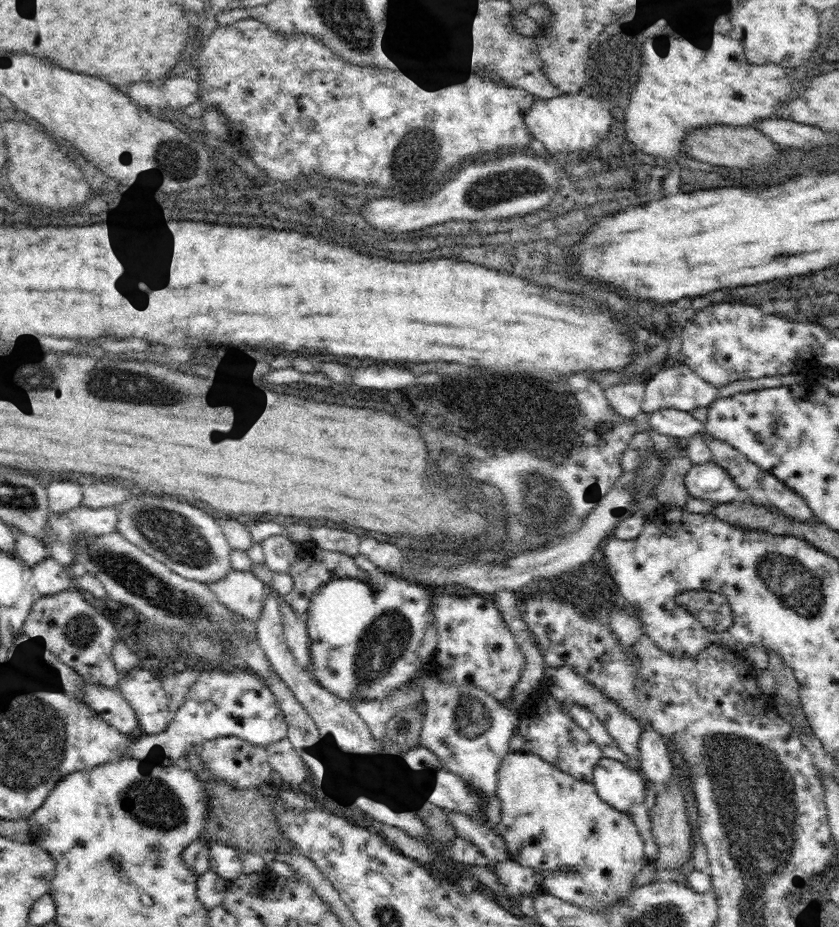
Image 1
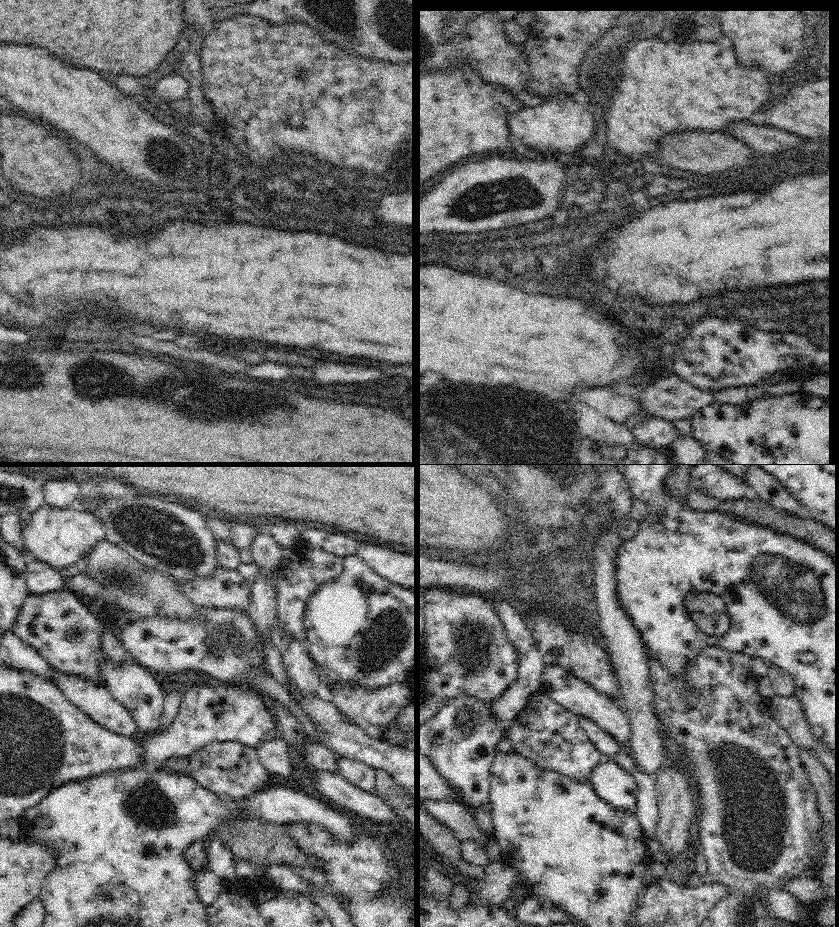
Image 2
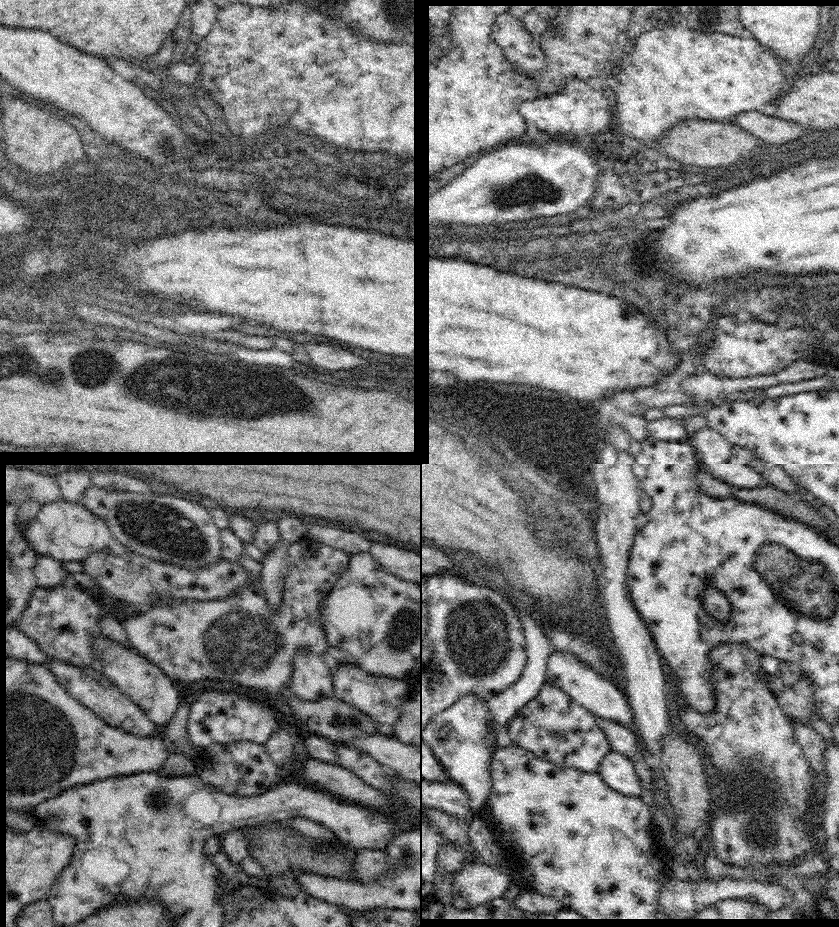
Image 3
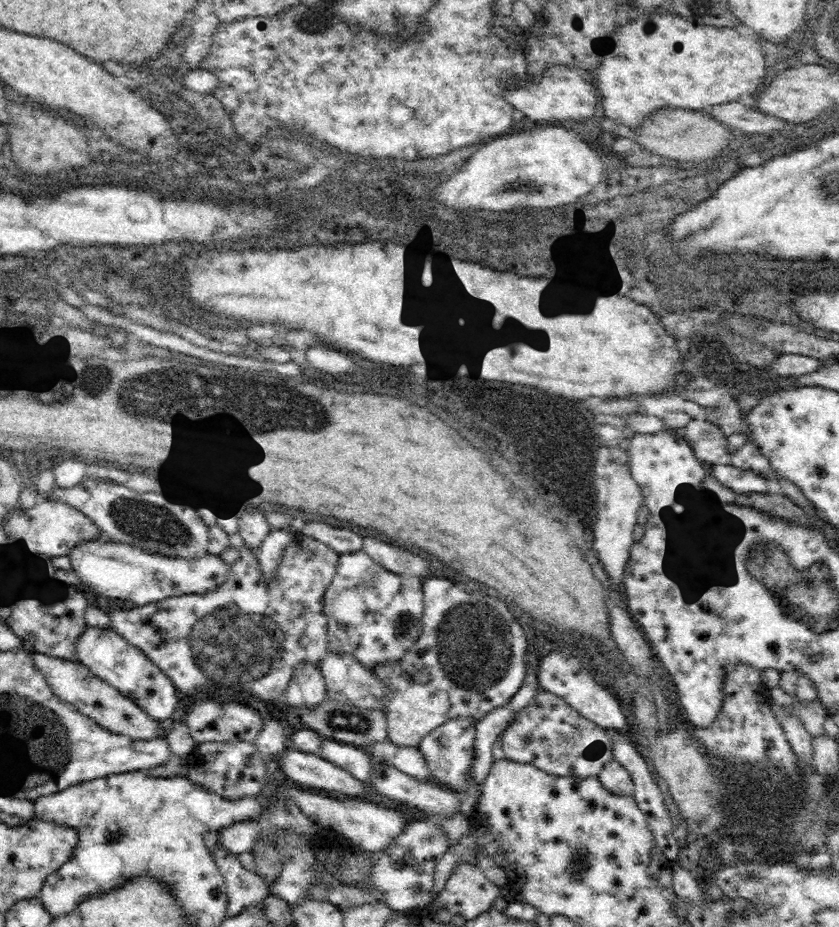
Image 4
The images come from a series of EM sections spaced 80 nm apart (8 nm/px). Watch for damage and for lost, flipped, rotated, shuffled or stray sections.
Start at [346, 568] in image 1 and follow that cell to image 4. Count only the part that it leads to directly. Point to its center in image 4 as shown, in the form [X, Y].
[248, 635]

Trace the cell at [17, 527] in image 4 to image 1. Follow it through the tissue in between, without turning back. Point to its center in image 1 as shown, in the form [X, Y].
[63, 529]

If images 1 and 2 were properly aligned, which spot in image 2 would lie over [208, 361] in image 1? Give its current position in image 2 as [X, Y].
[200, 359]

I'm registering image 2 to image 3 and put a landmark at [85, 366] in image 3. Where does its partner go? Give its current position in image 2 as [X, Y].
[83, 376]

